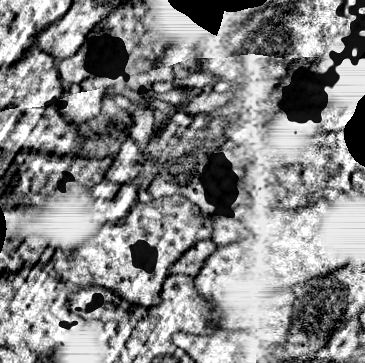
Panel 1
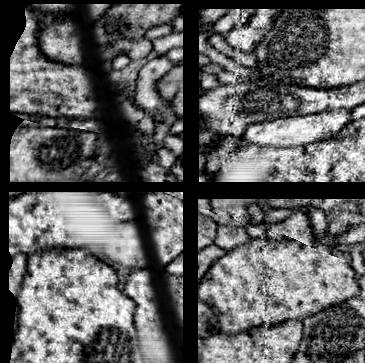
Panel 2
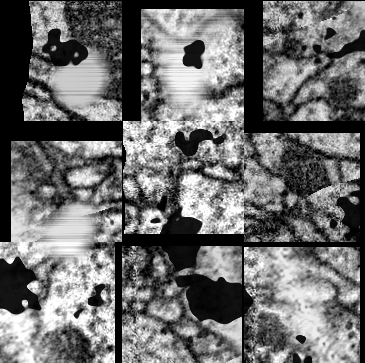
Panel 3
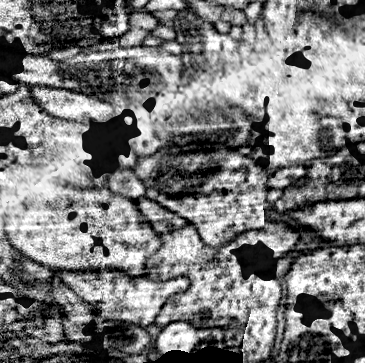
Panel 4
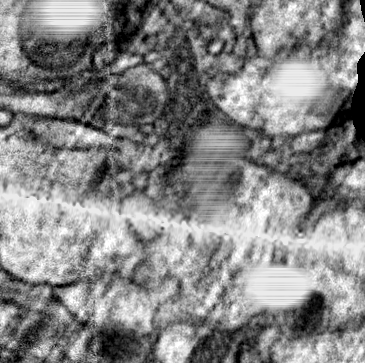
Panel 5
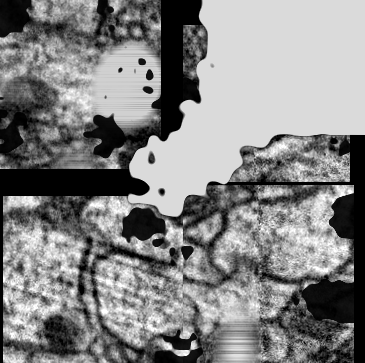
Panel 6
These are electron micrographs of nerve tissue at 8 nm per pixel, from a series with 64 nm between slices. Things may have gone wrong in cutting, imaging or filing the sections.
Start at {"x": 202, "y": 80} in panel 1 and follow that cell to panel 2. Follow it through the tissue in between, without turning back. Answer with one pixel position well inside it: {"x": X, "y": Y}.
{"x": 176, "y": 55}

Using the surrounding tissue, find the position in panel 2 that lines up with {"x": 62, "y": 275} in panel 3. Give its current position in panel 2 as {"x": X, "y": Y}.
{"x": 103, "y": 270}

